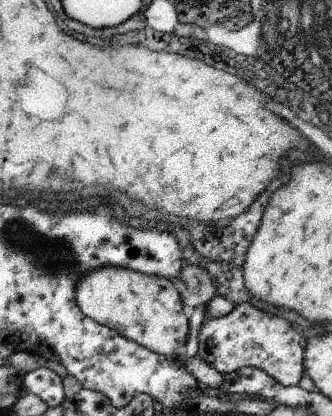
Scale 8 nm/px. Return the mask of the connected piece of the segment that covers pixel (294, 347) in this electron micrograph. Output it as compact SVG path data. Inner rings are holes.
M239 304L227 316L203 322L197 354L223 376L239 368L259 368L285 388L297 386L305 376L299 334L285 320L267 316L251 304Z

